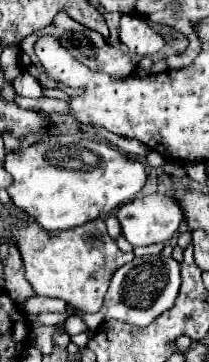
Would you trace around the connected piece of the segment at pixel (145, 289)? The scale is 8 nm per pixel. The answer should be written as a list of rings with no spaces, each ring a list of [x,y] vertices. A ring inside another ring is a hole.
[[[145,255],[135,257],[133,261],[125,263],[121,269],[115,271],[109,291],[105,293],[105,303],[99,313],[86,314],[78,312],[89,329],[97,329],[109,319],[117,319],[123,323],[131,323],[135,327],[147,327],[155,317],[159,317],[163,311],[169,311],[179,295],[181,287],[181,275],[179,275],[179,263],[173,257],[163,255]]]

